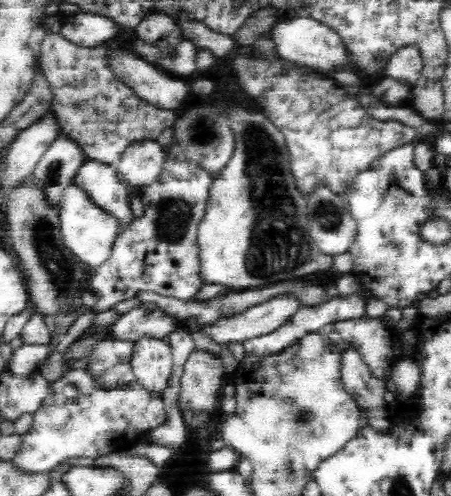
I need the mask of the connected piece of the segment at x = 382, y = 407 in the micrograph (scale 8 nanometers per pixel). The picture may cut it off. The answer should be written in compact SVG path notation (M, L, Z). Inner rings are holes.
M355 348L339 353L339 370L344 388L355 397L363 411L368 411L368 424L385 429L389 408L383 400L384 391L389 387L386 381L371 375Z

